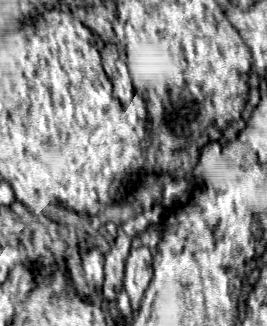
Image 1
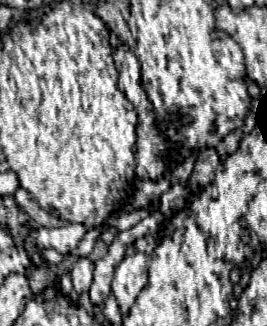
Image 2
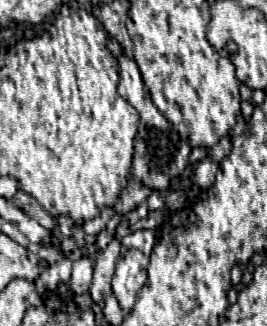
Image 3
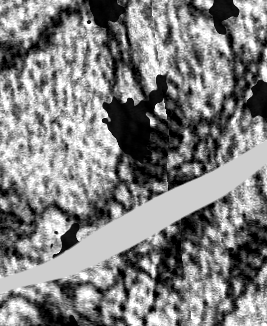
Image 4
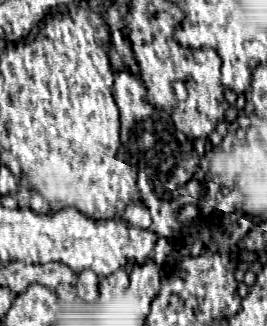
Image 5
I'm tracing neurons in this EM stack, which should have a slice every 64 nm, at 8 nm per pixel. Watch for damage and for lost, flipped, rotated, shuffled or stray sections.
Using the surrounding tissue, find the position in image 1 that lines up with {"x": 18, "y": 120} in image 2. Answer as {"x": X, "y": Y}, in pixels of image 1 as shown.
{"x": 5, "y": 130}

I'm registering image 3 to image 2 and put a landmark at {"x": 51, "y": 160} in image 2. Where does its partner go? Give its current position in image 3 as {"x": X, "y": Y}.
{"x": 51, "y": 161}

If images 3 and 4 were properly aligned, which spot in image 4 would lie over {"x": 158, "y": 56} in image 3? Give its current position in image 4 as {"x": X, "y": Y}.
{"x": 148, "y": 52}

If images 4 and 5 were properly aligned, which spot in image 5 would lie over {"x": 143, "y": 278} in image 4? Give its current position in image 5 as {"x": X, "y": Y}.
{"x": 148, "y": 261}

